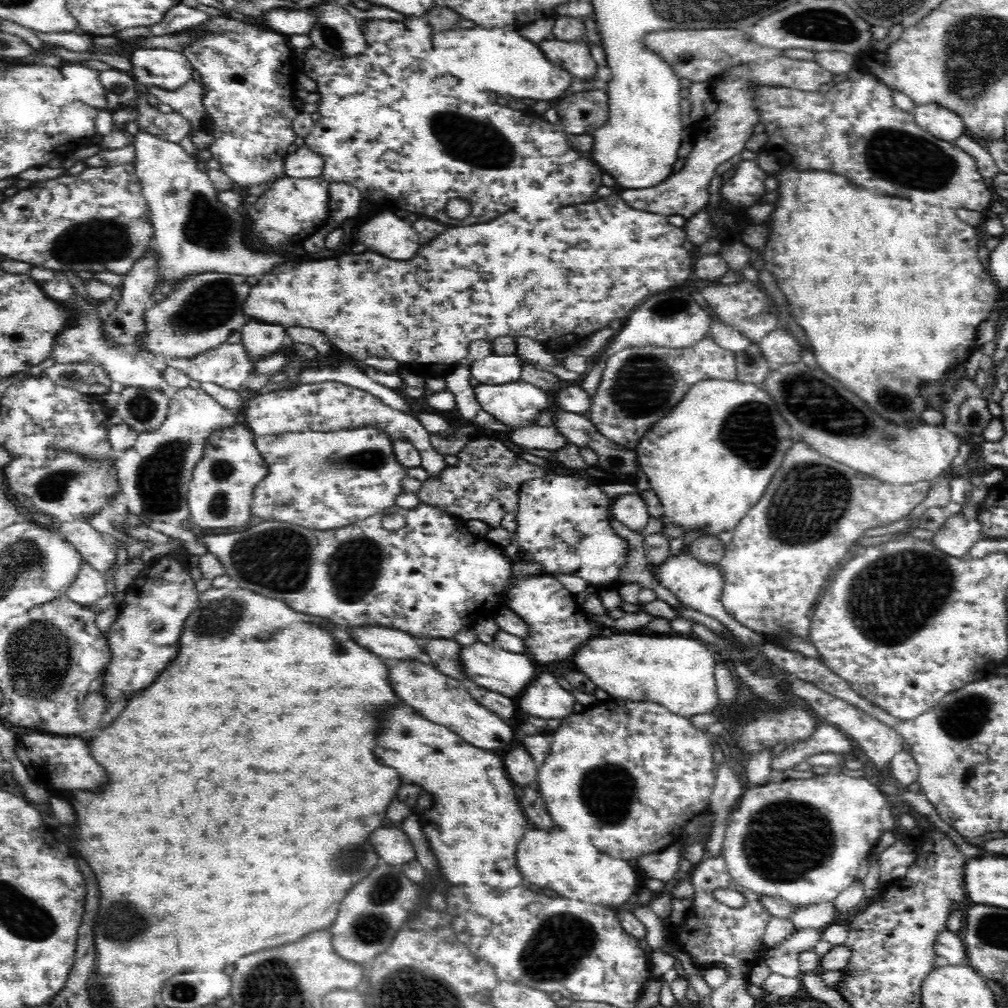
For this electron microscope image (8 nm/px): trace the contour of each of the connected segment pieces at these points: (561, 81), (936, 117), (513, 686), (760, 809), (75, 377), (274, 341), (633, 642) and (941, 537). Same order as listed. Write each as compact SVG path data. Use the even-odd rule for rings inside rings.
M473 27L435 32L433 64L440 72L447 72L454 79L470 82L484 90L494 90L494 93L534 100L556 99L572 84L573 76L569 72L548 60L538 44L522 38L515 28L488 30Z
M938 104L915 105L914 120L918 126L945 141L954 141L966 132L958 114Z
M477 641L472 644L472 648L464 650L464 660L466 660L466 676L480 689L492 690L495 693L510 697L524 688L528 688L531 682L535 680L534 660L530 659L528 654L516 654L499 648L496 644L486 645L484 642Z
M833 770L824 776L815 776L813 778L804 778L804 780L785 779L785 782L770 782L765 785L755 785L749 788L739 799L738 808L732 811L729 816L729 825L726 827L723 850L724 861L727 869L730 871L734 880L744 887L744 890L753 891L754 894L774 895L774 898L783 898L792 905L818 904L819 902L833 901L838 894L844 892L854 881L856 881L858 868L864 858L869 858L872 849L878 844L880 836L884 834L880 822L880 812L887 806L882 793L878 787L874 786L864 778L855 778L854 776L845 776L837 770Z
M88 362L54 363L46 368L42 375L60 386L70 387L87 395L109 393L112 382L109 373L101 366Z
M248 320L242 327L246 356L250 362L258 362L260 356L268 356L274 350L282 348L284 327L266 321Z
M636 631L618 632L616 636L596 638L580 648L574 664L598 688L616 700L652 701L671 713L690 717L712 713L719 696L714 679L715 660L705 646L690 635L641 635Z
M949 514L942 528L934 534L932 544L954 557L964 557L982 539L980 522L964 518L961 514Z

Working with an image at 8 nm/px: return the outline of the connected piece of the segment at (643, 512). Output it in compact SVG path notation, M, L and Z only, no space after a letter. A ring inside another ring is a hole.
M627 494L618 497L613 505L609 505L616 521L635 531L641 531L650 522L650 513L646 501L640 495Z

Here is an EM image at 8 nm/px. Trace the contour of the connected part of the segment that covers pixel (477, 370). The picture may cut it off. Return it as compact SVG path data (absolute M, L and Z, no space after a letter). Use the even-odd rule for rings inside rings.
M490 353L482 360L473 360L469 366L472 378L480 383L497 385L521 380L520 356Z

